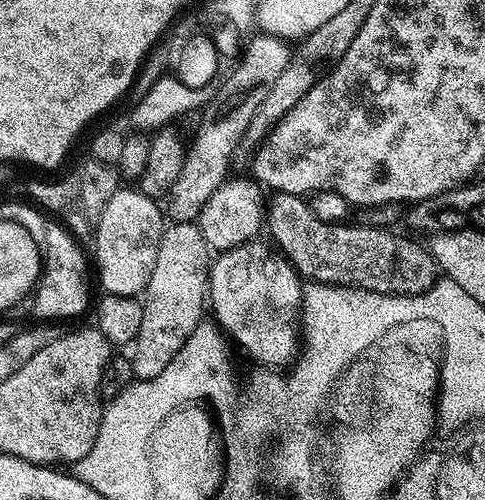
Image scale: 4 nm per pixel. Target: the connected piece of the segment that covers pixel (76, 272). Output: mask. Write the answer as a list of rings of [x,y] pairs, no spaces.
[[[53,221],[52,222],[52,231],[48,231],[48,247],[47,249],[42,251],[42,270],[40,273],[39,280],[34,288],[34,294],[31,296],[32,299],[32,311],[34,314],[37,315],[37,320],[40,321],[60,321],[56,319],[72,319],[75,317],[75,315],[80,315],[83,313],[84,310],[89,310],[90,307],[90,299],[88,303],[88,271],[90,275],[90,259],[88,256],[88,259],[86,256],[84,256],[84,251],[82,248],[79,247],[78,244],[76,244],[76,239],[74,236],[71,235],[70,232],[67,231],[66,228],[63,227],[64,225],[61,225],[59,222]]]

